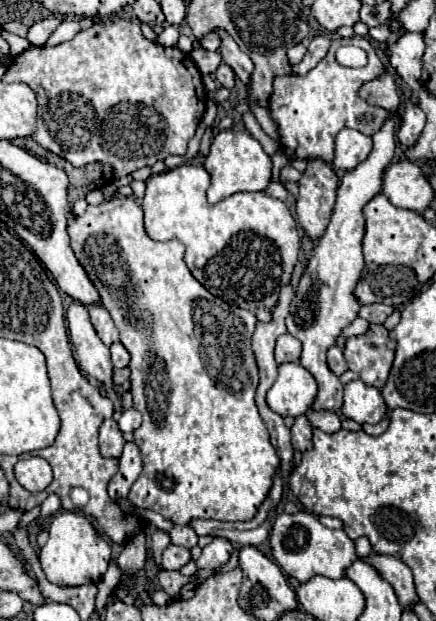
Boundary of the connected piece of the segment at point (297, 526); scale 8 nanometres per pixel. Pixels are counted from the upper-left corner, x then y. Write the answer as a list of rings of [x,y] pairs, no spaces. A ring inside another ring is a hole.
[[[300,511],[294,515],[278,515],[270,533],[270,545],[274,549],[274,561],[280,569],[296,577],[300,583],[310,581],[314,575],[328,579],[342,579],[344,571],[358,559],[354,541],[342,529],[328,529],[312,513]]]

